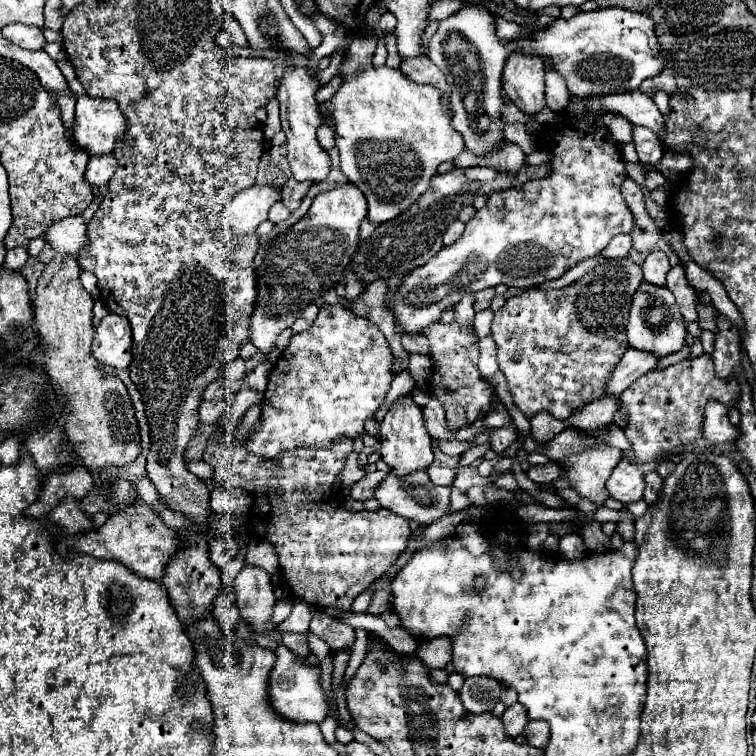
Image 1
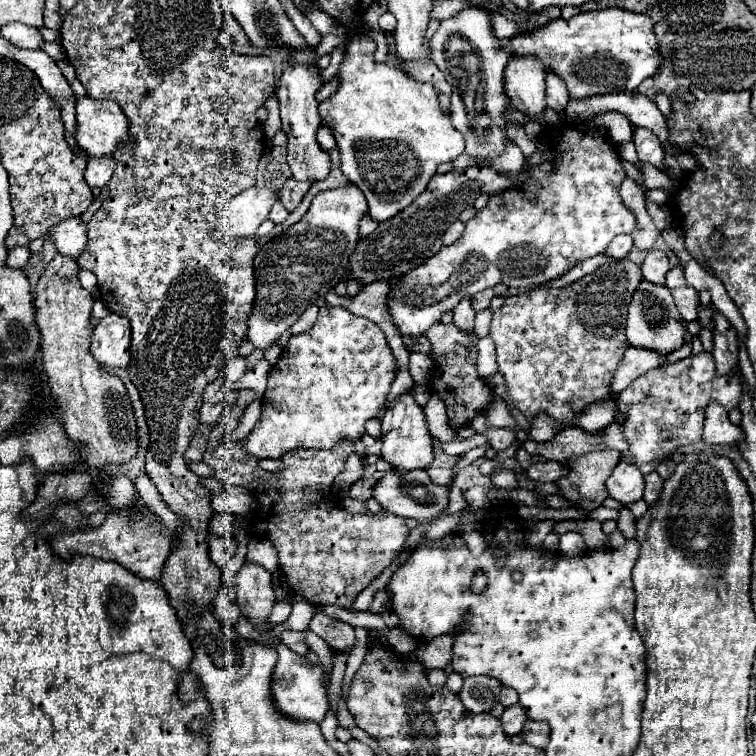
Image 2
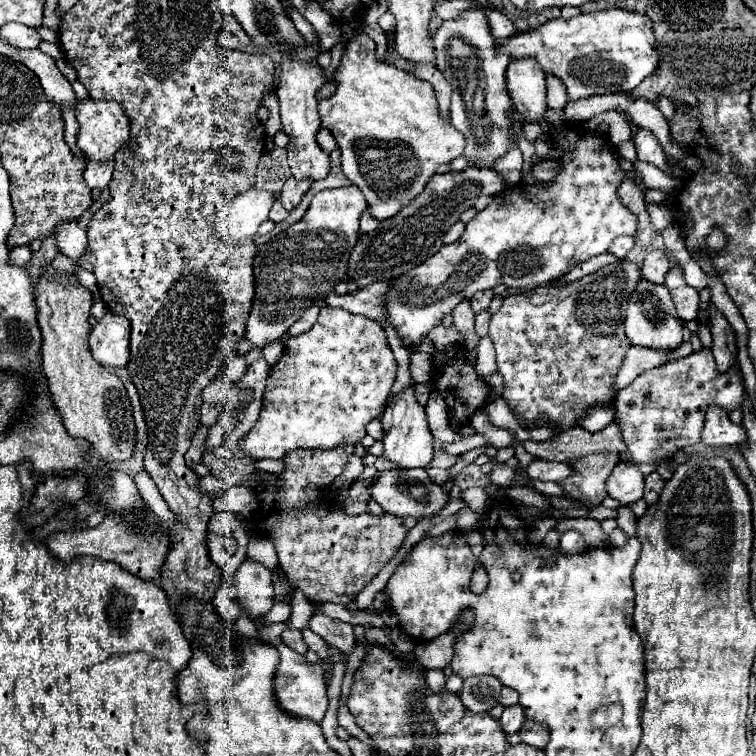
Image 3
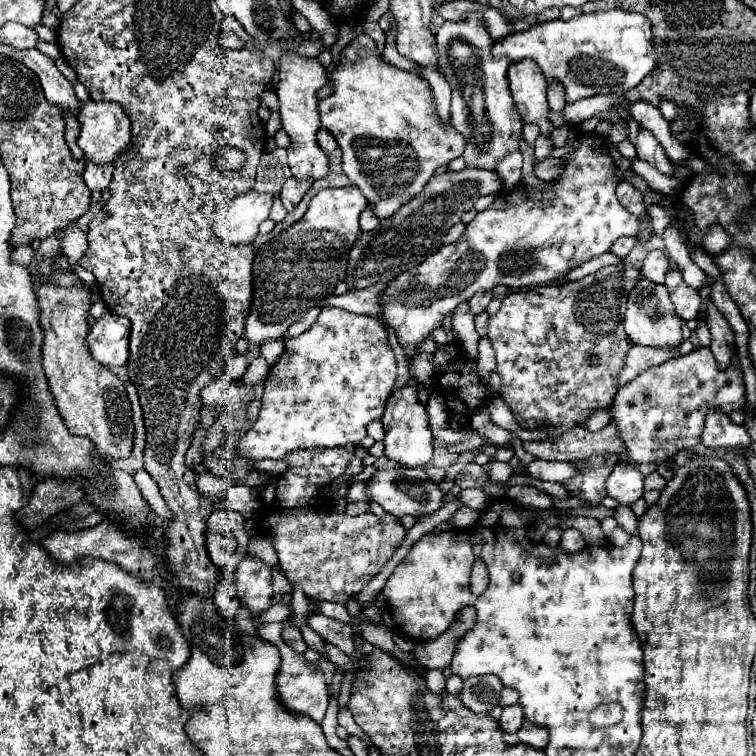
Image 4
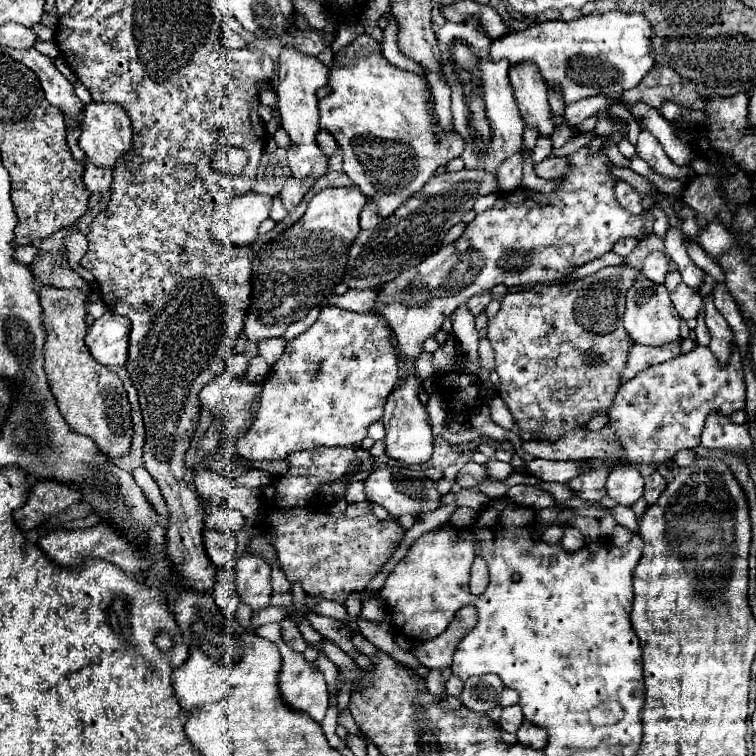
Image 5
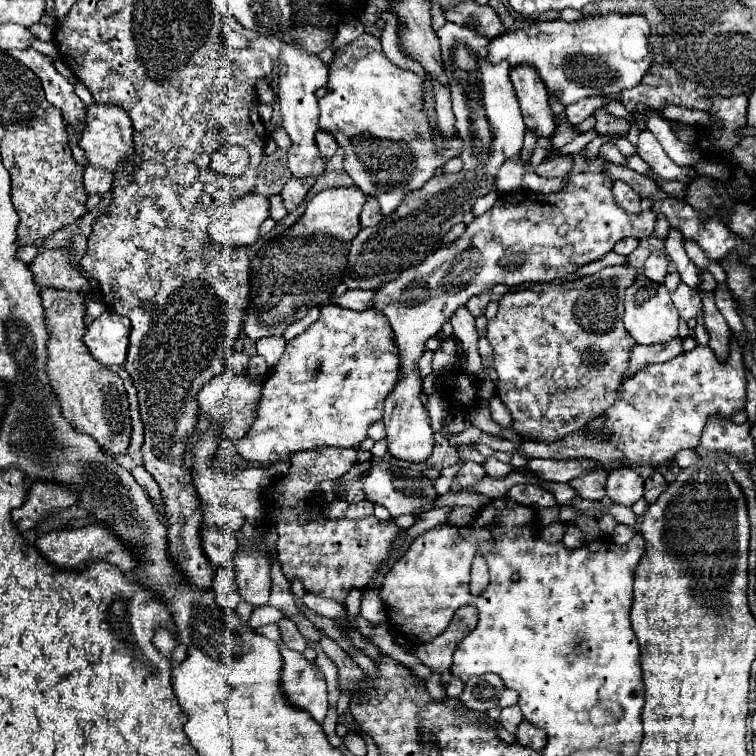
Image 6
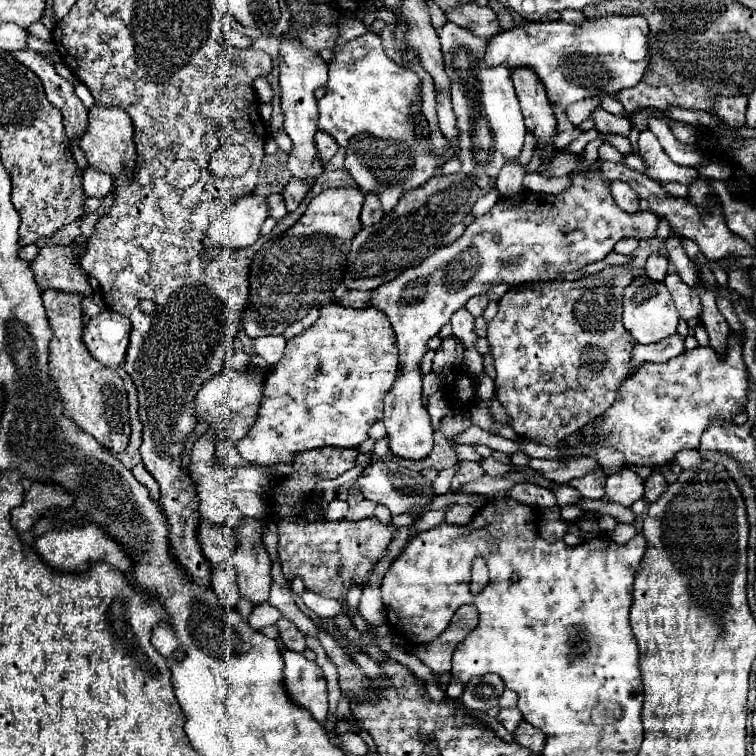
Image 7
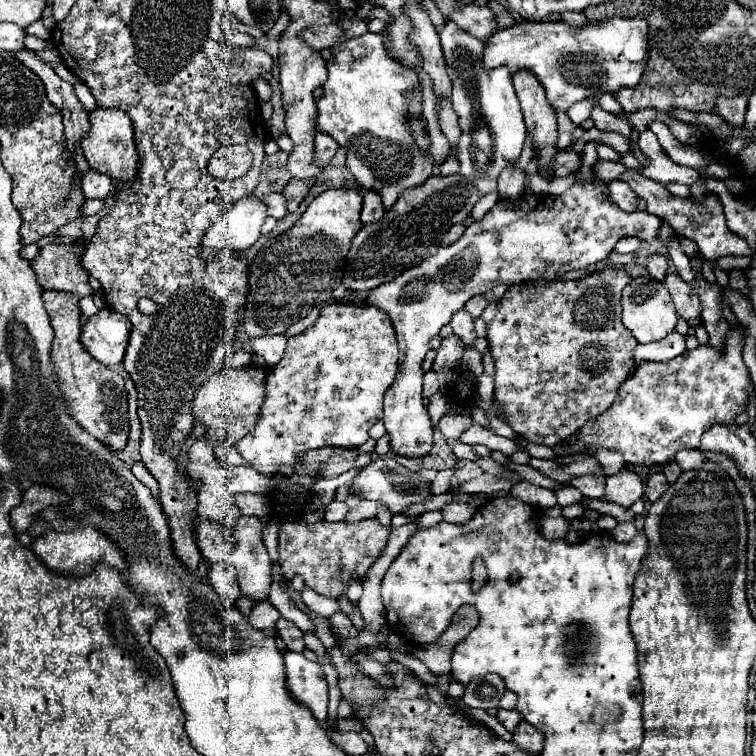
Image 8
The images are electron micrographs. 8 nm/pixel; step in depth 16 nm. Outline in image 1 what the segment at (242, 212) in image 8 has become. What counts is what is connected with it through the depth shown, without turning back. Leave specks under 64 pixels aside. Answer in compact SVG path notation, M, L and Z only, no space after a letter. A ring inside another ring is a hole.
M252 186L238 192L226 210L226 226L232 234L250 234L260 222L268 218L268 210L274 202L282 200L278 186Z

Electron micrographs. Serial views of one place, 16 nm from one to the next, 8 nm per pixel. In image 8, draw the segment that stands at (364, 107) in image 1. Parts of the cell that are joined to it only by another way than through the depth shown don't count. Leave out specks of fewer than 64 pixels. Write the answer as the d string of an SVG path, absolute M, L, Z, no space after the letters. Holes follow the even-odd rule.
M366 32L364 36L352 38L344 44L336 44L332 48L332 58L328 60L328 82L324 84L324 96L318 100L318 130L330 134L340 146L346 148L346 164L352 176L358 180L362 190L372 190L380 194L384 212L396 204L400 192L424 184L434 174L436 160L428 150L420 148L410 130L408 116L408 98L418 88L420 78L414 70L396 64L386 56L382 46L382 36Z

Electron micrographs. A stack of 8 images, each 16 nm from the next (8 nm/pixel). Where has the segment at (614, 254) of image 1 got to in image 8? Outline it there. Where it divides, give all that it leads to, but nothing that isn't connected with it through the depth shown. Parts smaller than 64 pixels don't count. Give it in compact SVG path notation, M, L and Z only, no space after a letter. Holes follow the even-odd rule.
M620 238L618 242L616 242L616 252L620 252L620 254L632 254L632 252L636 252L638 248L642 246L642 240L638 240L638 238Z

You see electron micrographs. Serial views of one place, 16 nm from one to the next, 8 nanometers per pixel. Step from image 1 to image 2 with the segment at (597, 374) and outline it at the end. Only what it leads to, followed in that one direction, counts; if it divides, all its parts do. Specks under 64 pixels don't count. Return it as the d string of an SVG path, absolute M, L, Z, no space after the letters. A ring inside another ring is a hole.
M622 258L566 288L532 288L506 298L504 306L494 312L490 336L498 352L498 370L506 378L512 404L528 420L546 412L554 420L570 424L582 408L612 396L608 382L630 346L624 320L628 300L640 280L640 266Z

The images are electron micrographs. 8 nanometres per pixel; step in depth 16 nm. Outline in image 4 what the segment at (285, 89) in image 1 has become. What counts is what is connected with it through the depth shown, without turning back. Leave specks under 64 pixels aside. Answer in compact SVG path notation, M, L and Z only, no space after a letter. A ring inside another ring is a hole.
M288 50L282 54L280 60L280 82L276 88L278 100L280 100L280 118L282 118L282 128L290 136L290 146L288 146L288 166L292 170L292 176L298 180L304 178L324 178L328 174L328 156L320 150L316 144L316 132L320 130L320 116L318 116L318 100L316 100L316 90L320 90L328 80L326 80L326 68L320 66L316 58L304 60L296 52Z

